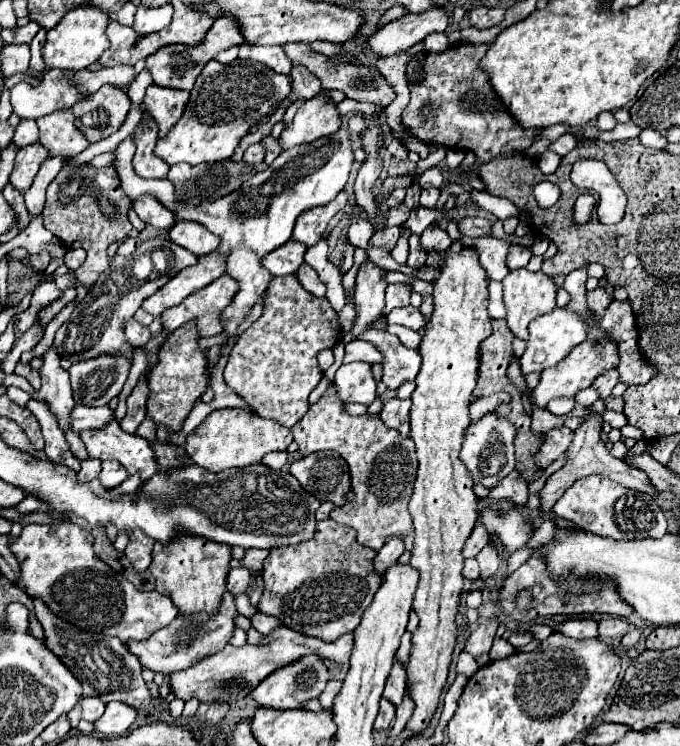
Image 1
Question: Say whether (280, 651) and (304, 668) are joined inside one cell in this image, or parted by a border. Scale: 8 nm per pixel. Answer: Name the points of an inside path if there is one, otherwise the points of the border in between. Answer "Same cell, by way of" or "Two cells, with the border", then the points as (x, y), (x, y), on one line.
Two cells, with the border (251, 694), (253, 689), (263, 679), (274, 674), (280, 668), (299, 661), (304, 656), (313, 654), (320, 656), (324, 660)

